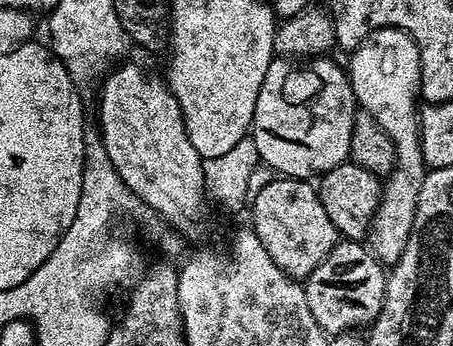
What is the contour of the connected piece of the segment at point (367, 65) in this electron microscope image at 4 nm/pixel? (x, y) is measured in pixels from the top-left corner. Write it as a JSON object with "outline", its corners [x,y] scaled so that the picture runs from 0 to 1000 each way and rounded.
{"outline":[[[850,75],[823,87],[792,133],[770,159],[768,223],[788,303],[806,327],[819,329],[830,358],[848,379],[859,419],[865,425],[865,454],[872,465],[868,491],[859,494],[848,535],[839,549],[834,598],[812,645],[819,688],[812,691],[828,743],[850,766],[865,769],[879,757],[898,711],[901,682],[909,671],[909,636],[918,624],[918,578],[927,566],[927,532],[945,488],[932,457],[932,393],[927,384],[927,306],[914,298],[914,272],[925,269],[932,220],[932,150],[914,121],[914,107],[896,87],[879,87],[870,75]]]}

